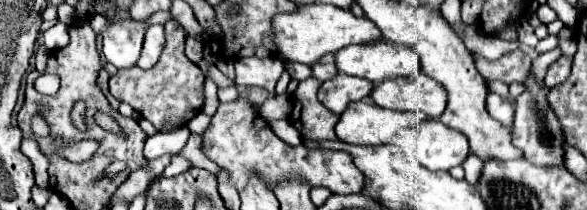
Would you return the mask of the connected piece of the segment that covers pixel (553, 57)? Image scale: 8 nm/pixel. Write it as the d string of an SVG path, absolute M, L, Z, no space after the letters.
M554 48L554 50L550 50L550 52L546 52L546 54L538 56L538 58L534 58L534 60L532 60L532 70L530 70L532 78L538 80L538 82L542 82L548 66L550 66L552 62L556 62L558 58L560 58L560 48Z

